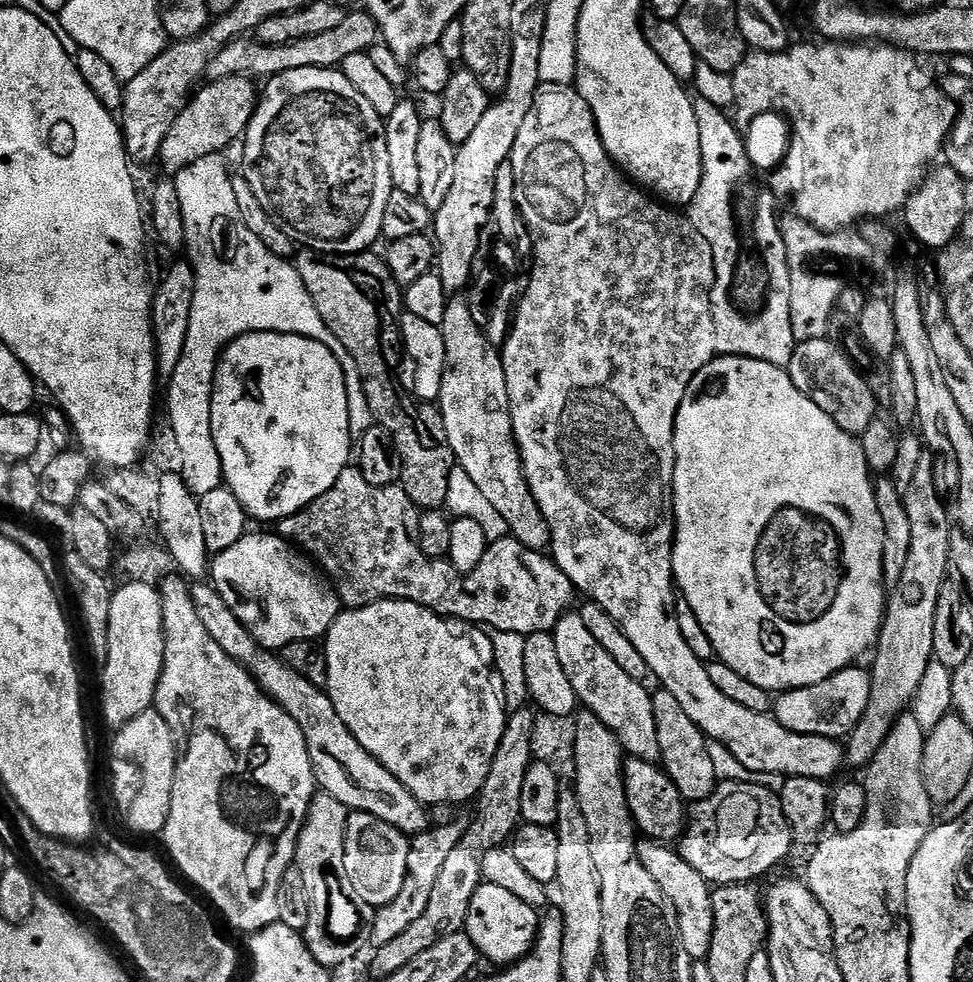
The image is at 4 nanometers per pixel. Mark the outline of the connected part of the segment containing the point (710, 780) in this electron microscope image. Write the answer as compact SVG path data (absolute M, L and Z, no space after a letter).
M657 691L652 697L652 705L664 771L674 782L674 786L678 786L685 801L695 802L711 796L718 787L718 777L710 758L710 744L704 733L698 726L694 726L694 722L690 722L690 718L686 718L686 710L678 706L678 698L674 698L674 694Z

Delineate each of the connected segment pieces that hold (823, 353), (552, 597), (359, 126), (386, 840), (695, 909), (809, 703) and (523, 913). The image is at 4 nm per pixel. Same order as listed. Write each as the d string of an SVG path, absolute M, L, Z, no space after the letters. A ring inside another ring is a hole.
M825 338L823 340L802 341L797 343L786 371L794 382L794 386L798 386L798 390L802 390L802 394L809 396L843 432L861 434L871 426L874 417L877 415L878 407L876 400L867 386L865 377L861 374L859 376L859 374L856 373L855 366L844 357L843 350L840 349L838 345L831 344L830 341L831 339Z
M350 466L322 498L304 511L279 521L278 532L289 542L304 544L303 551L319 565L324 576L334 582L341 605L348 608L361 608L378 600L409 600L439 616L462 620L469 626L485 624L492 632L513 632L525 637L536 632L552 632L556 623L573 607L574 589L570 578L551 555L522 546L522 542L507 535L491 541L482 562L472 573L464 575L447 559L431 560L420 549L416 540L417 519L418 509L403 486L379 488L366 482L359 467Z
M306 68L286 70L278 73L267 81L262 88L256 112L248 124L248 131L242 137L244 144L244 168L242 174L246 182L250 182L250 190L254 190L254 198L262 202L262 210L270 214L272 221L292 239L292 243L304 250L314 252L333 252L335 256L352 256L355 252L367 252L373 247L372 243L382 236L382 214L386 214L386 202L390 202L392 187L392 171L390 170L390 154L388 153L388 133L385 117L378 115L374 106L350 86L343 71L333 68Z
M352 812L345 830L345 868L353 882L355 899L361 905L369 904L372 910L384 908L394 902L406 882L408 873L408 846L410 840L390 822L374 818L365 812Z
M643 839L637 843L640 861L650 876L658 882L664 897L675 909L679 918L679 934L686 952L693 961L705 961L712 952L713 934L716 930L716 915L713 908L713 889L702 874L686 862L677 849L665 843ZM672 848L672 849L670 849Z
M849 666L814 686L802 686L779 693L774 700L777 722L794 734L825 736L831 740L849 737L866 713L867 703L870 702L872 674L867 667L860 667Z
M484 882L470 902L466 934L483 959L485 956L488 960L497 960L500 966L508 966L529 955L536 947L542 929L540 915L537 909L530 907L522 898L502 890L502 886Z

